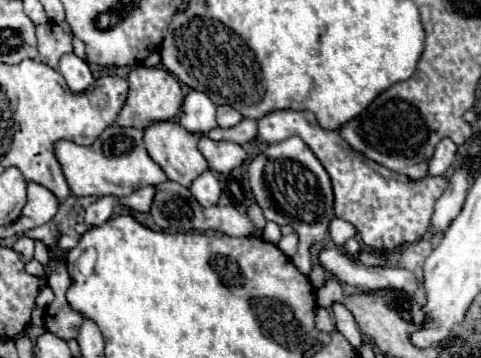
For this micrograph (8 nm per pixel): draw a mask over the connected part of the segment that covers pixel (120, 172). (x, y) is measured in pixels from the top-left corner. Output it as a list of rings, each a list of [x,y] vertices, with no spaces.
[[[111,125],[89,147],[81,147],[71,141],[57,141],[55,155],[63,165],[63,173],[67,177],[69,189],[79,197],[113,195],[121,199],[145,185],[159,185],[169,181],[163,169],[159,169],[159,165],[149,157],[141,129],[125,129],[119,125]]]

